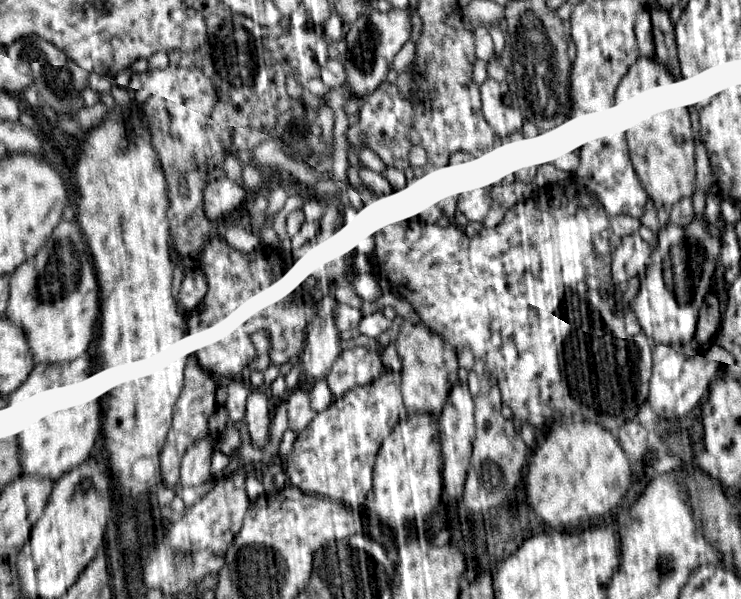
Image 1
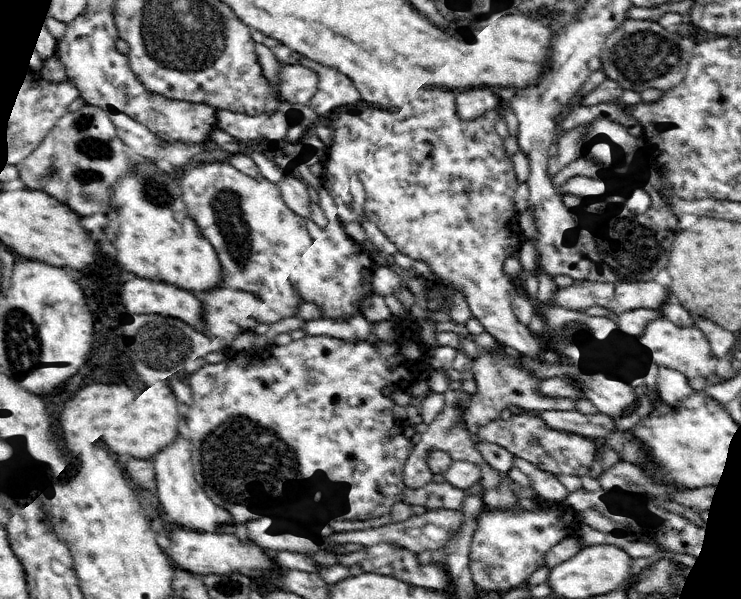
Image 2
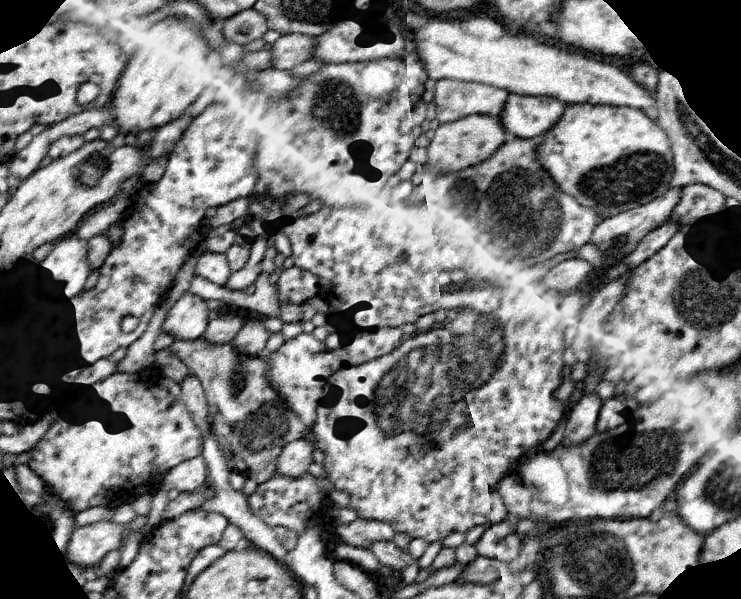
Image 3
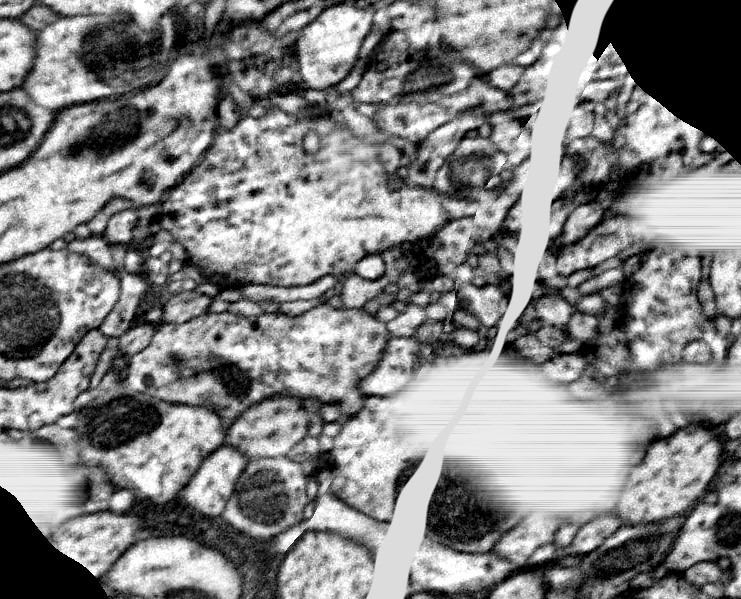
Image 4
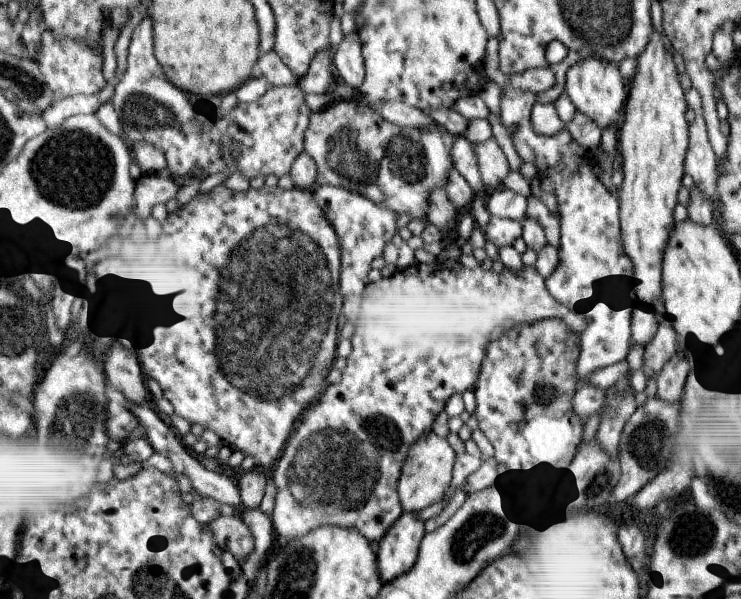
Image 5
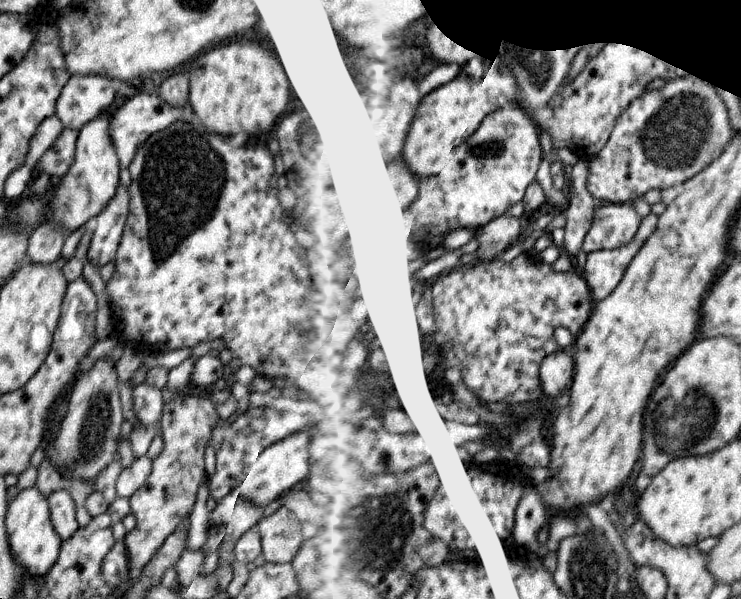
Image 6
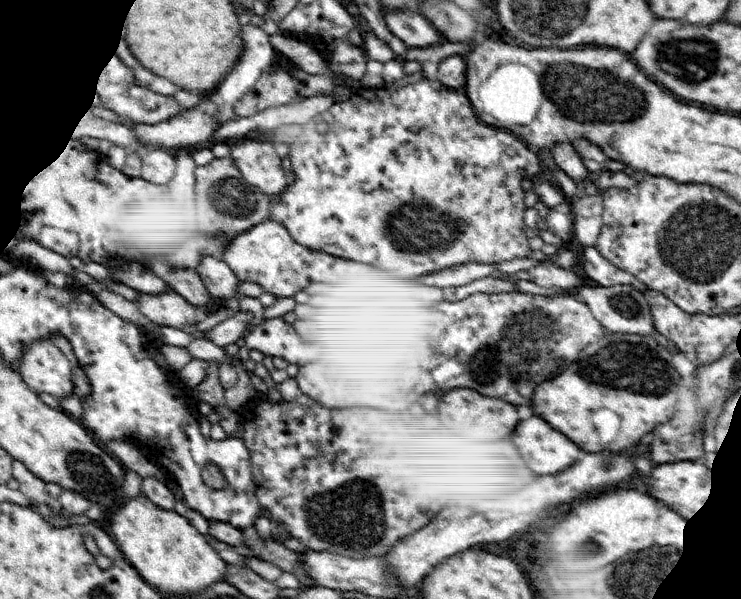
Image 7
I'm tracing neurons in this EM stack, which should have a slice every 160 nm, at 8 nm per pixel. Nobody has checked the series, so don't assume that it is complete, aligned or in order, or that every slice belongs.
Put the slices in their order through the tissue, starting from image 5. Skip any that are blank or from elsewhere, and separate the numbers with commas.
5, 3, 7, 4, 2, 6, 1

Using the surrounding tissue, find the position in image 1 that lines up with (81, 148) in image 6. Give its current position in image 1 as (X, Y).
(684, 342)

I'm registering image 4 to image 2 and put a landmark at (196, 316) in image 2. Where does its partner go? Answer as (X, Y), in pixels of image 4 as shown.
(262, 447)

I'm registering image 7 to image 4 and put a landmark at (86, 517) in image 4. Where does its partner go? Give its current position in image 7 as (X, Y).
(664, 457)

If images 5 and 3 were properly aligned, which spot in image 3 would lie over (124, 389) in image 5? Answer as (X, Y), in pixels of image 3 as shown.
(587, 439)

